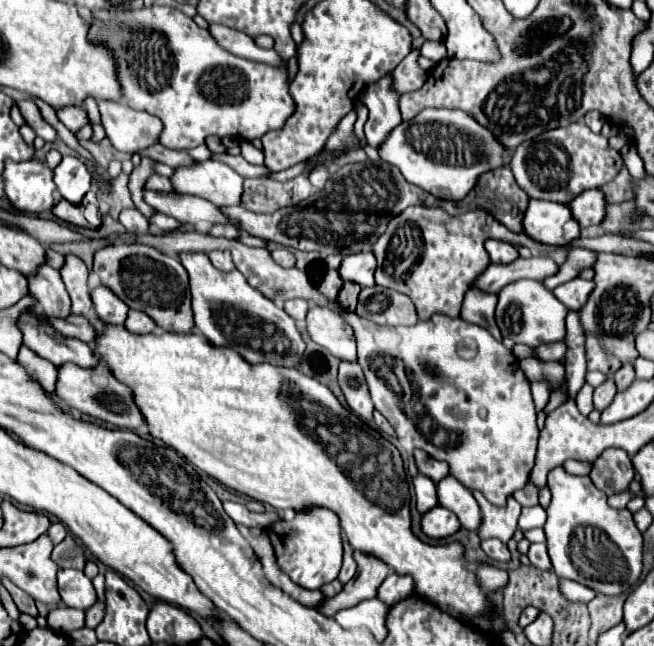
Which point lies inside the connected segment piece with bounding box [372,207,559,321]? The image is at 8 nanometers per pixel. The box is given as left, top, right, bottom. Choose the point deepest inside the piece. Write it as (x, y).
(433, 258)

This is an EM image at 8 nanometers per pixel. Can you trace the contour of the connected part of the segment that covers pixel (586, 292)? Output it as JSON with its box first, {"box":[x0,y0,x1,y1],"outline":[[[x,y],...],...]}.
{"box":[552,277,594,311],"outline":[[[576,277],[576,279],[556,287],[552,293],[556,293],[558,301],[562,301],[568,309],[580,311],[582,305],[586,305],[586,297],[590,297],[592,291],[594,291],[594,281],[586,281],[586,279]]]}

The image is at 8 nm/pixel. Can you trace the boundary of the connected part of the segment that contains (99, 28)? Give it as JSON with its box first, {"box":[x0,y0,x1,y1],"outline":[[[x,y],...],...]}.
{"box":[90,5,294,151],"outline":[[[152,5],[146,13],[122,11],[112,17],[92,17],[90,41],[106,41],[106,45],[114,49],[114,57],[118,57],[118,83],[122,85],[124,103],[136,111],[146,111],[162,119],[164,129],[158,141],[168,149],[188,151],[204,143],[208,135],[228,135],[254,141],[272,129],[282,129],[286,119],[294,115],[294,99],[290,97],[286,67],[256,63],[224,51],[206,29],[200,29],[190,17],[174,7]]]}

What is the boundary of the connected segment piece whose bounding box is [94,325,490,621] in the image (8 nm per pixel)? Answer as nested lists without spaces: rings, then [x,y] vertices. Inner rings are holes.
[[[104,325],[94,351],[106,361],[118,381],[132,387],[150,433],[222,485],[276,509],[298,511],[304,507],[326,507],[340,517],[342,533],[352,549],[374,553],[386,565],[394,567],[396,573],[412,575],[416,593],[438,605],[444,613],[464,621],[490,613],[486,593],[480,591],[474,573],[464,567],[464,547],[460,543],[426,545],[412,535],[410,485],[398,449],[380,433],[372,441],[368,427],[352,411],[342,407],[328,387],[318,381],[314,383],[298,369],[270,363],[250,365],[234,349],[218,349],[206,337],[190,333],[134,335],[124,327]]]

